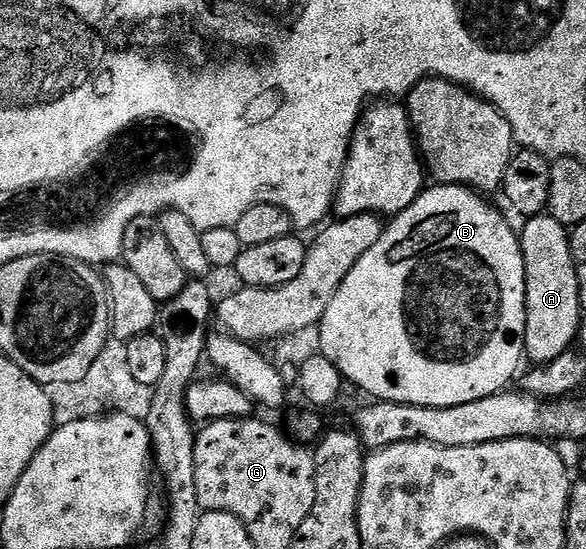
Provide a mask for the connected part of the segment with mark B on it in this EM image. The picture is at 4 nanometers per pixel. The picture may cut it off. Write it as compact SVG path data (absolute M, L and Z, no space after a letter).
M432 184L424 188L418 199L405 211L394 214L386 222L381 239L357 259L357 267L345 275L329 311L319 320L317 334L323 356L335 364L344 382L356 385L368 393L375 401L392 401L402 405L421 407L457 407L461 403L473 403L494 393L504 392L507 385L520 372L519 364L525 361L525 327L527 326L527 284L525 283L525 259L521 251L519 233L490 205L476 190L465 185Z

